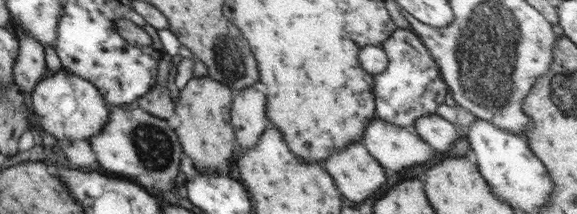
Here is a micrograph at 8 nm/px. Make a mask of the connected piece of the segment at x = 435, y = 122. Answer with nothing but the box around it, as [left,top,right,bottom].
[414,114,458,153]

